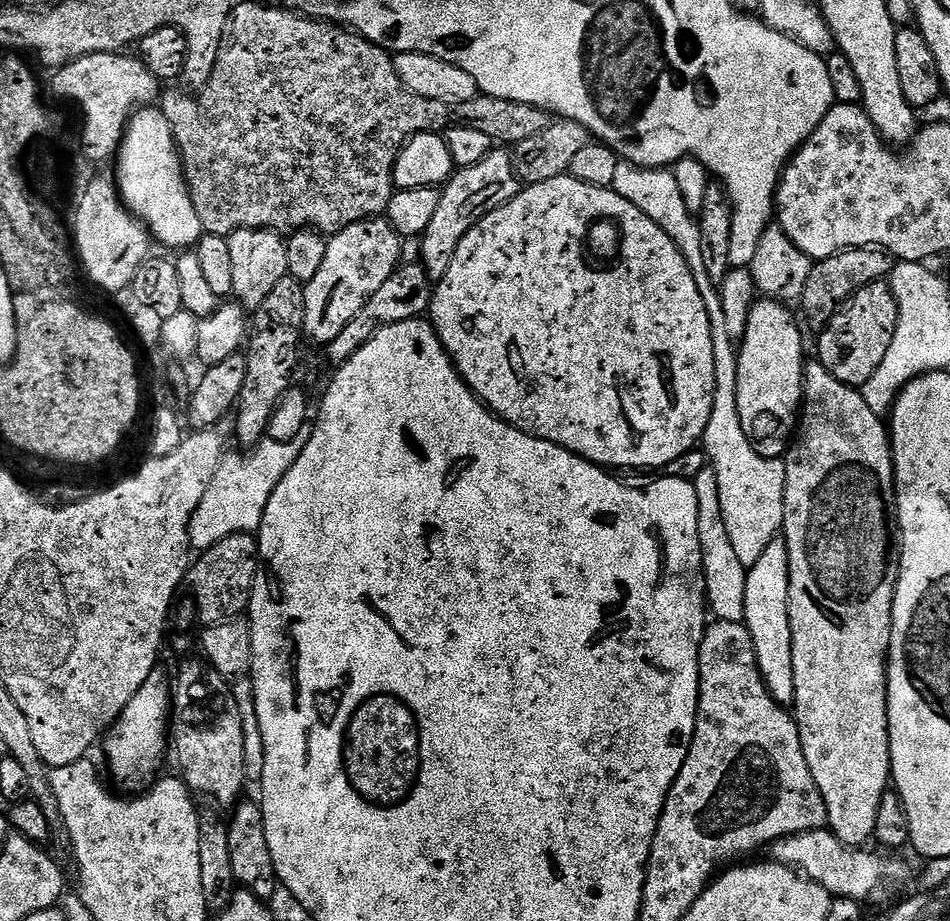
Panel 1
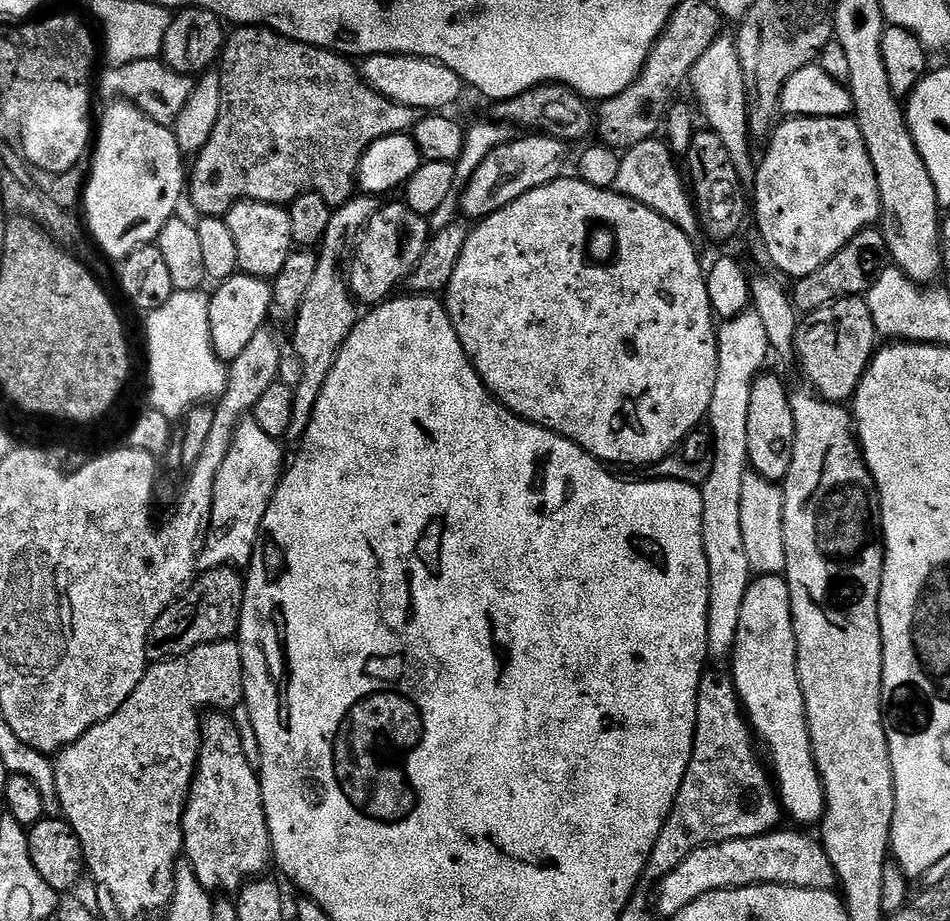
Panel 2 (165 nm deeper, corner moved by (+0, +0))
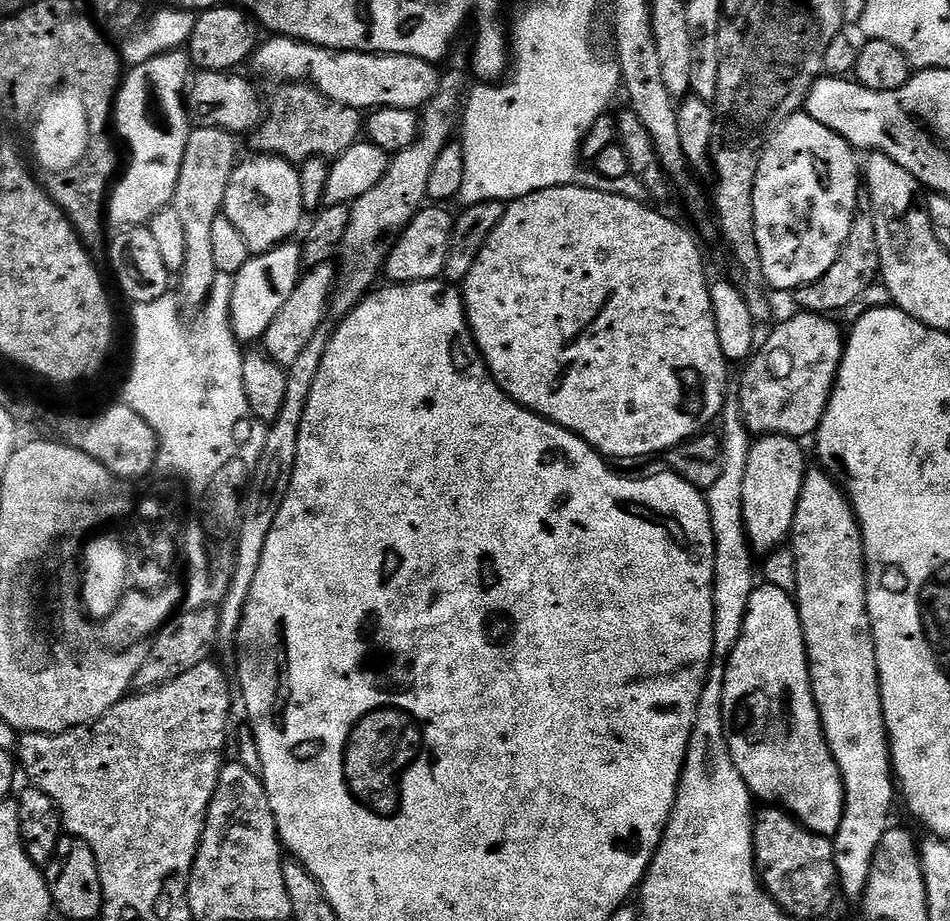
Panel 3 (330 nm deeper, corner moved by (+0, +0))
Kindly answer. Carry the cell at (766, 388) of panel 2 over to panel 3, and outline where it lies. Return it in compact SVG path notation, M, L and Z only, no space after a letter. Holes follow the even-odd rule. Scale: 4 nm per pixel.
M762 436L753 443L748 455L742 506L748 542L757 553L774 552L789 543L806 475L804 452L800 444L799 439L791 436Z

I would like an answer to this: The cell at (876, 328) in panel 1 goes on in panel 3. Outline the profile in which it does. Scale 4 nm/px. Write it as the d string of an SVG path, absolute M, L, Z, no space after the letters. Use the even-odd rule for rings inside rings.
M803 310L797 313L797 316L782 321L765 340L763 337L758 351L747 361L748 369L745 370L744 377L740 380L740 397L738 397L740 413L753 437L811 437L820 428L832 397L832 391L836 388L836 376L840 372L840 363L844 357L845 329L839 323L836 325L832 321L835 319L827 315Z

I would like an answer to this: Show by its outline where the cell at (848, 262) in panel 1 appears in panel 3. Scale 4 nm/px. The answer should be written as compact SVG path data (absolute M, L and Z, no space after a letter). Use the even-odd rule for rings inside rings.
M860 210L850 226L850 238L846 238L838 258L834 258L834 266L830 266L830 270L826 270L826 274L814 283L797 288L794 299L805 312L840 314L846 306L850 306L850 302L862 298L862 294L866 294L866 290L870 290L870 286L880 279L880 251L874 218L871 211Z

